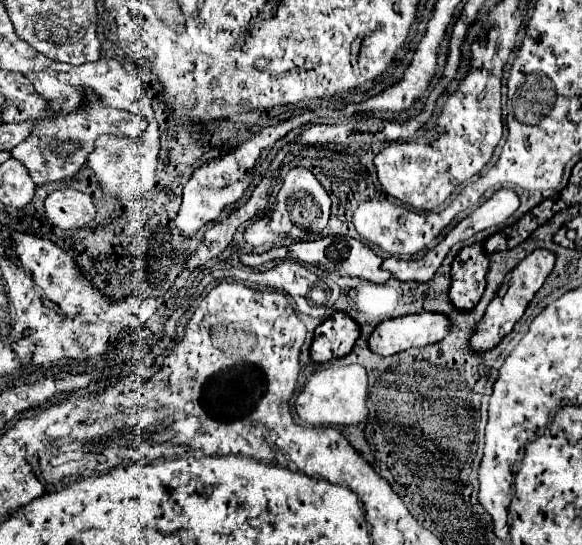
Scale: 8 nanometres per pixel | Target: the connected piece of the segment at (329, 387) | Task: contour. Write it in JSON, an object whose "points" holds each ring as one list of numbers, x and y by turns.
{"points":[[359,364,351,366,335,366,317,370,307,378,303,384,297,400,295,400,295,412,297,416,311,424,311,426,349,426,359,424,367,418,367,370]]}

